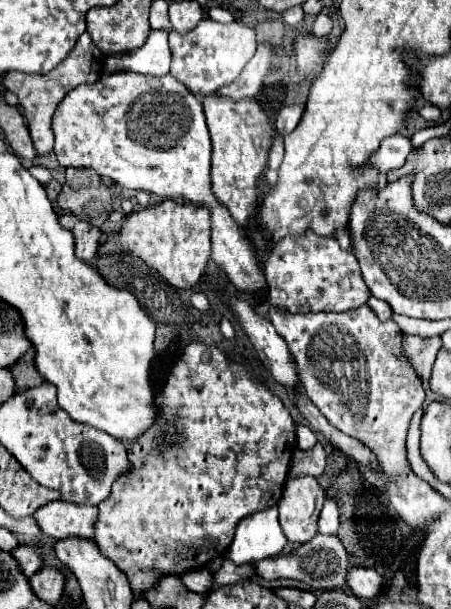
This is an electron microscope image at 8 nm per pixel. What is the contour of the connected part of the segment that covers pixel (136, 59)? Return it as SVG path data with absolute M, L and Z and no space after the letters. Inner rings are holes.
M156 29L148 35L146 43L136 51L122 55L110 55L106 59L108 73L132 71L140 75L164 77L170 69L170 49L168 49L168 31Z

